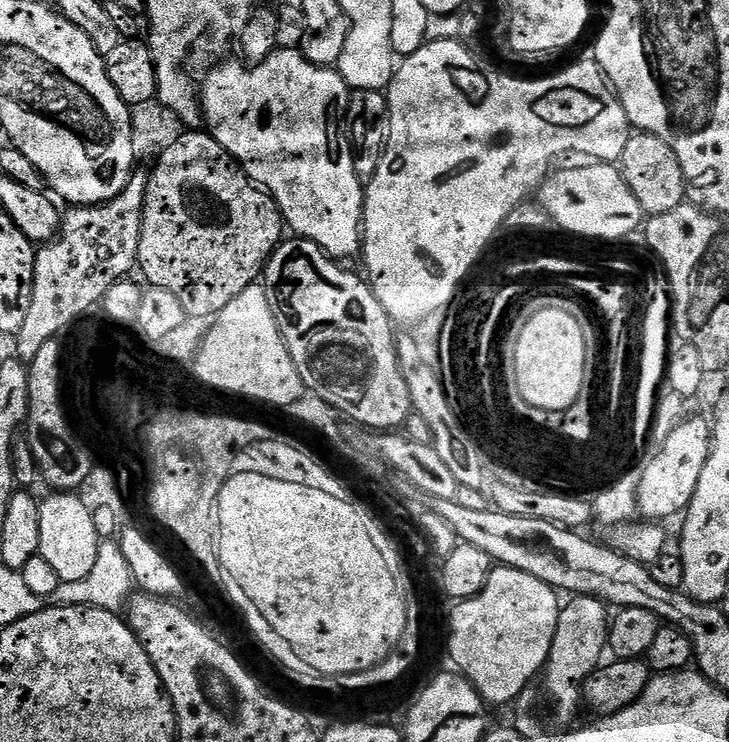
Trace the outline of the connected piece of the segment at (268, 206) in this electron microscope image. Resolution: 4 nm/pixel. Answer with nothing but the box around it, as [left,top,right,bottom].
[138,131,286,318]

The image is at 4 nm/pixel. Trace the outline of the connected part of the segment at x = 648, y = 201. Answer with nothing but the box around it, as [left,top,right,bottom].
[618,131,686,217]

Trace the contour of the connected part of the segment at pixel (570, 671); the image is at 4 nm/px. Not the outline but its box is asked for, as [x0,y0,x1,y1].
[542,595,610,726]

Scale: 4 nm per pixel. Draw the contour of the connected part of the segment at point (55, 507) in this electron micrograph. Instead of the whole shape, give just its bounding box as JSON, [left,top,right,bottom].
[39,494,102,582]

